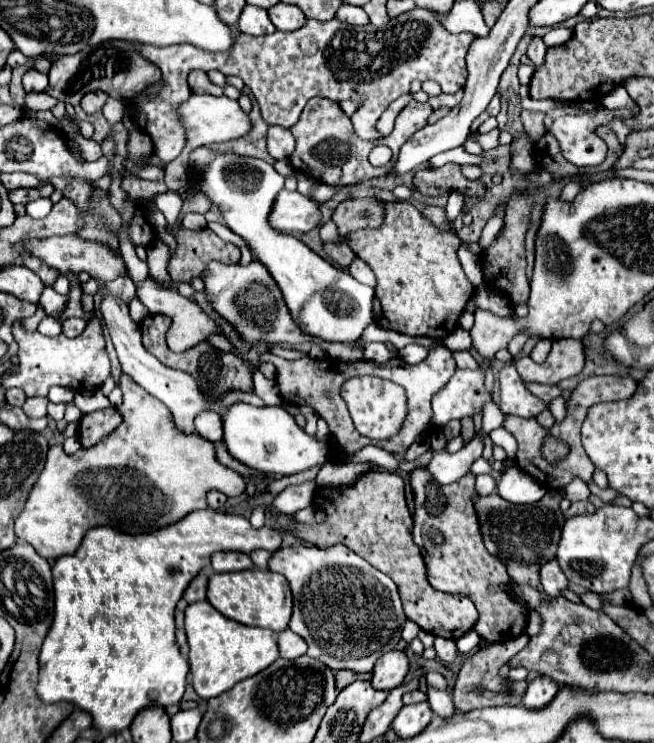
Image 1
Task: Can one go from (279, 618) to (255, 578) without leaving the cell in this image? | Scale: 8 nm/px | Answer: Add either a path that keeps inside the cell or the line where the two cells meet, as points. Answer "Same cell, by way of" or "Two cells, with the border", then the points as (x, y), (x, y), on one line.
Same cell, by way of (276, 600)

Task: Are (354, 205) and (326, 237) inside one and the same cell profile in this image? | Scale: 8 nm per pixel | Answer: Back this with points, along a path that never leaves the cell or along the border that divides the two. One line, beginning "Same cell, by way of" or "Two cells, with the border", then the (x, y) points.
Two cells, with the border (332, 220), (335, 222), (339, 235), (343, 239)

